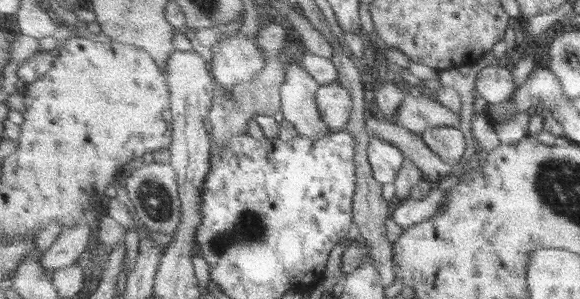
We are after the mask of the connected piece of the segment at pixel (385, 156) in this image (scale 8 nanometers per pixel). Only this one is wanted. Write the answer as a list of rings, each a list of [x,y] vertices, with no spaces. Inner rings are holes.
[[[372,135],[369,158],[375,176],[386,184],[396,183],[408,157],[403,152],[403,148],[396,147],[391,140],[380,139],[379,135]]]

